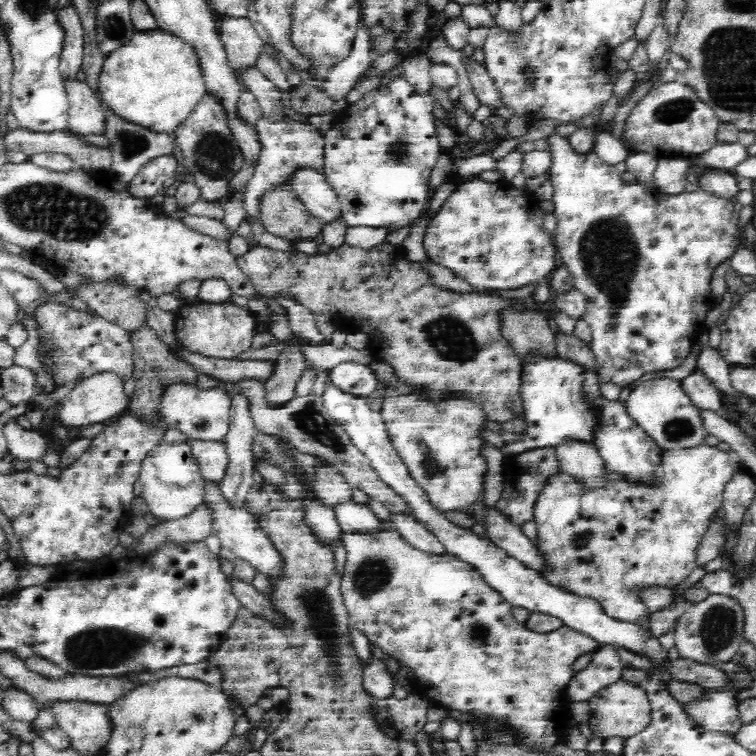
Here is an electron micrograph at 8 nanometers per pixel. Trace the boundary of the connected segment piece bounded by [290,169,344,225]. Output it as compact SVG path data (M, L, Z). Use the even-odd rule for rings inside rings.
M300 169L291 180L291 189L299 196L310 215L323 225L343 220L339 197L323 174L312 169Z

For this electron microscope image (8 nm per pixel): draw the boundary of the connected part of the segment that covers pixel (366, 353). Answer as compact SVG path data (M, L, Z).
M305 343L300 349L307 362L327 371L332 370L342 362L358 362L358 364L369 366L375 359L369 348L356 350L348 345L345 345L344 348L336 348L331 343L324 343L322 346L310 346L310 344Z

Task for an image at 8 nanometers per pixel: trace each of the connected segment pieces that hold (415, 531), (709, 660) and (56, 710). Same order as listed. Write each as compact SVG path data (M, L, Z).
M394 514L392 521L399 535L415 549L430 555L446 553L445 546L432 533L424 529L422 524L416 523L413 518Z
M708 595L704 600L689 605L674 626L675 647L679 656L702 664L726 667L728 660L738 652L744 642L743 628L745 616L737 599L730 595Z
M78 701L57 702L50 705L49 711L56 718L57 726L70 738L71 747L80 755L101 755L112 738L114 725L108 717L110 709L107 705L99 705Z

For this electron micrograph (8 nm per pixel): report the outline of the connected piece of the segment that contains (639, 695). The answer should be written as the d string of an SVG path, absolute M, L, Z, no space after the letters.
M618 680L601 688L592 696L592 700L602 700L596 710L591 712L591 719L588 721L590 730L594 737L606 739L620 736L628 739L630 736L639 734L646 729L651 720L651 707L642 686L630 684L626 680Z

